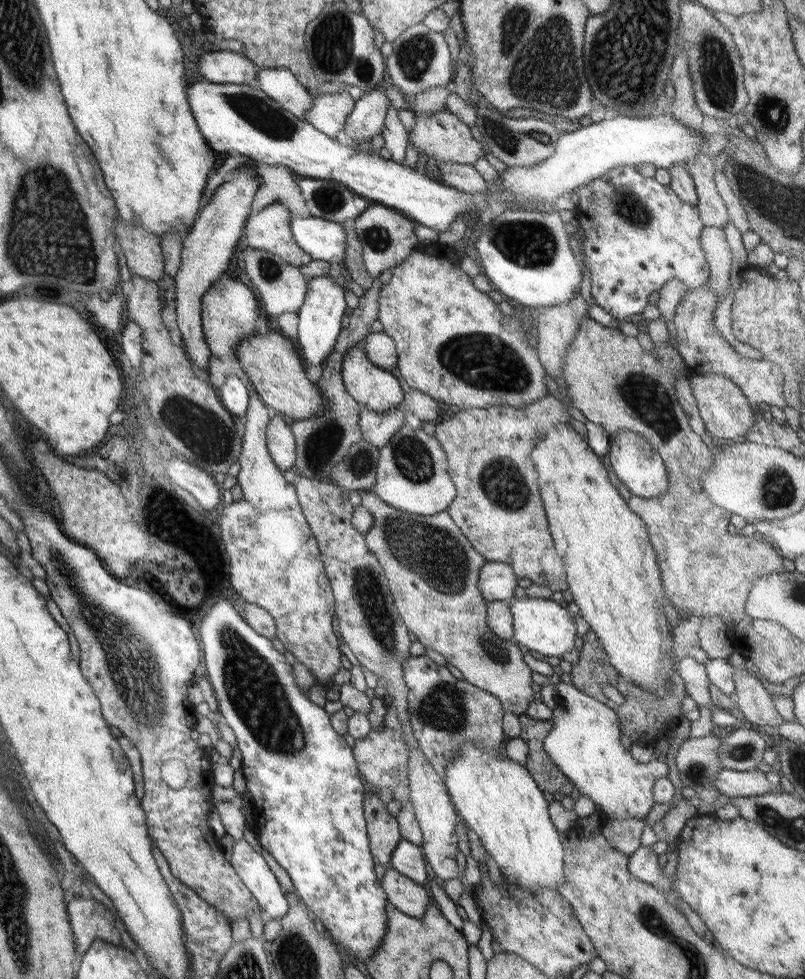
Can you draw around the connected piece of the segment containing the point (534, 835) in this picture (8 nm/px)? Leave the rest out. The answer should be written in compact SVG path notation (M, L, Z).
M463 741L459 743L459 755L453 757L445 767L445 786L459 820L479 837L481 846L491 855L507 882L523 891L557 891L557 885L565 879L561 833L553 826L543 792L537 788L526 767L511 761L502 752L497 755L487 753L482 748Z

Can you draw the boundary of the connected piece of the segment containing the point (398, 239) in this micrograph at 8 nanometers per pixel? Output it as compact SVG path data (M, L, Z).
M379 203L365 208L354 218L355 235L361 245L361 258L368 275L375 279L382 270L393 268L403 262L414 250L419 249L419 242L415 237L415 226L402 213L398 213L389 207Z

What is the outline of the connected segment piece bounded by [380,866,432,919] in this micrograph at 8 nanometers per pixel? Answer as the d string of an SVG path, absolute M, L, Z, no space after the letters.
M387 866L380 881L386 900L396 909L410 918L422 918L431 895L425 886L415 884L406 876L399 874L393 867Z

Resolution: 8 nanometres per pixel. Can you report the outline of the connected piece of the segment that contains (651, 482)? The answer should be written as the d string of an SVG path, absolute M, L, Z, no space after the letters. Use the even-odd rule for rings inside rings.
M617 431L610 440L607 456L610 459L612 471L632 496L645 499L658 498L668 490L666 471L659 454L636 432Z

